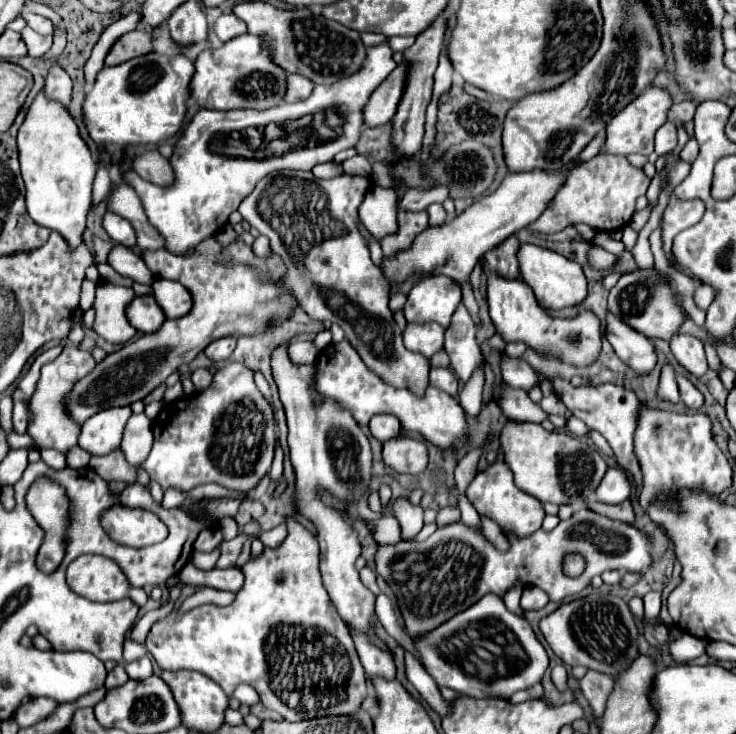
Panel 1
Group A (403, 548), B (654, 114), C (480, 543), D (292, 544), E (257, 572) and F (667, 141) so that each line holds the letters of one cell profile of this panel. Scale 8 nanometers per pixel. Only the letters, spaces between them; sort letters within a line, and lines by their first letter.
A C
B
D E
F

